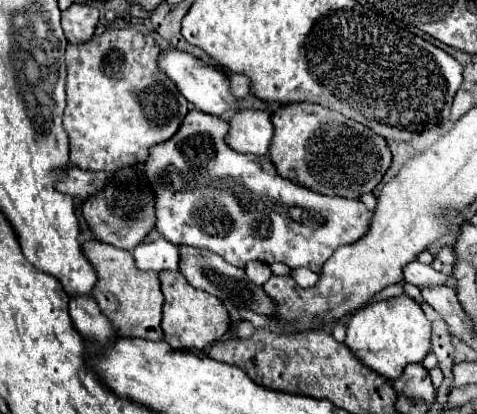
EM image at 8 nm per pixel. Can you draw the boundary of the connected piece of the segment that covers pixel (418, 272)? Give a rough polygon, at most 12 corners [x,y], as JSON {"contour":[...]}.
{"contour":[[418,260],[406,264],[404,280],[418,288],[456,286],[452,274],[436,272]]}

